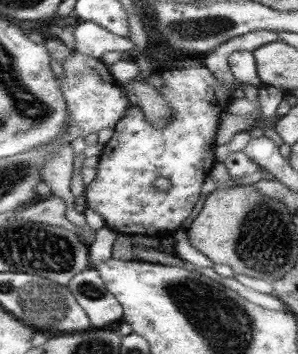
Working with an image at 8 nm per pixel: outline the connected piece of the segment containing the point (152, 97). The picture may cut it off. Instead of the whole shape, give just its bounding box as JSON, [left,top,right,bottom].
[126,79,175,129]

